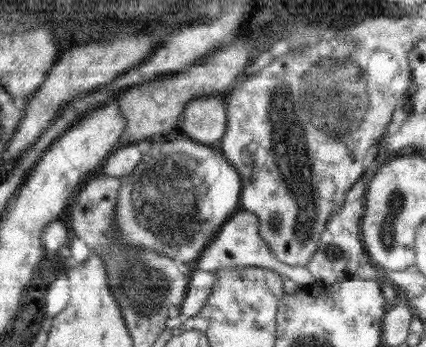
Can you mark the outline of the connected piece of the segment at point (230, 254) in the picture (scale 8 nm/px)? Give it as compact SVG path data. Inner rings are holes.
M241 211L234 213L223 224L221 230L215 234L215 237L207 243L205 250L201 252L198 259L194 262L197 270L203 270L203 272L214 272L219 269L231 268L234 266L254 266L265 270L275 271L283 278L294 280L299 284L307 285L315 282L309 269L305 267L294 267L287 265L275 255L273 255L273 249L267 245L267 241L259 235L257 230L249 230L245 226L245 218Z

